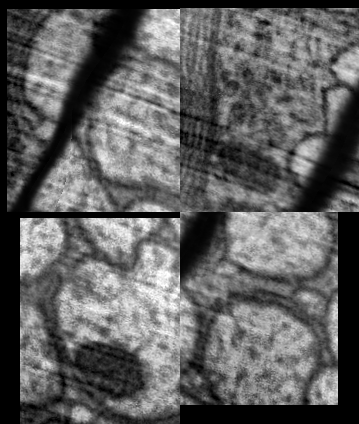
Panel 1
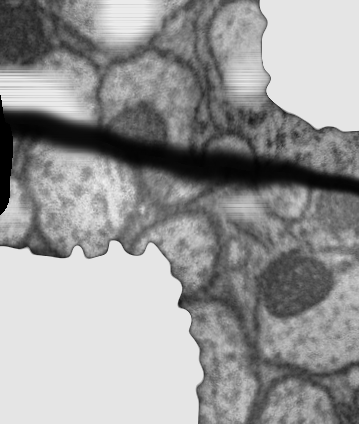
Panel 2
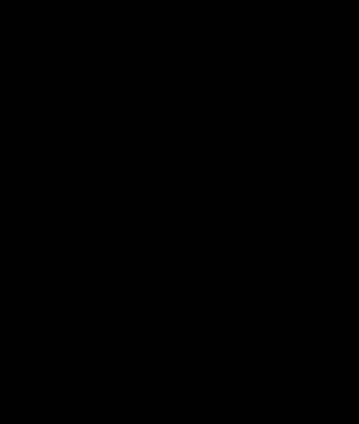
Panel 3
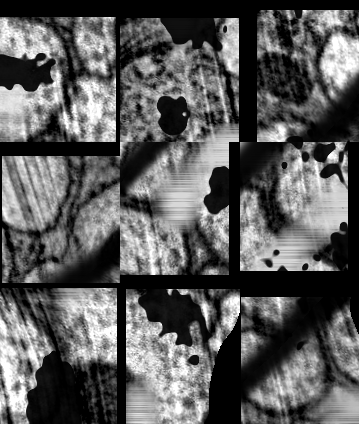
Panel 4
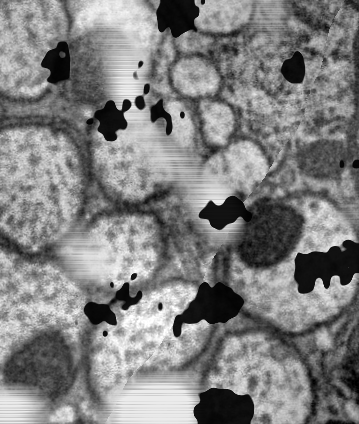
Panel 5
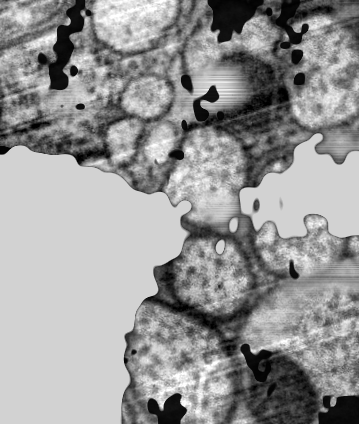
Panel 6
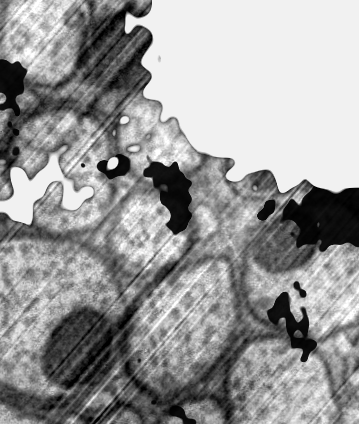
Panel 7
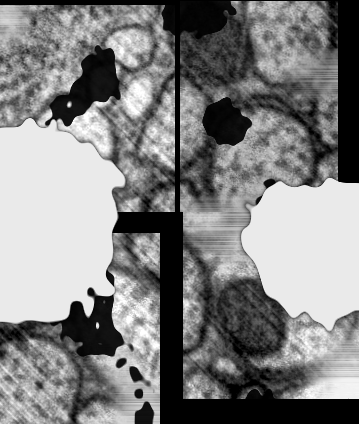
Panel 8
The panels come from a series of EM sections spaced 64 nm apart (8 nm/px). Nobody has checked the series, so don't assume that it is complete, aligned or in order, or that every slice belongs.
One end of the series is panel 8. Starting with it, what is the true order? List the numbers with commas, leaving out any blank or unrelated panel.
8, 7, 6, 5, 4, 2, 1

